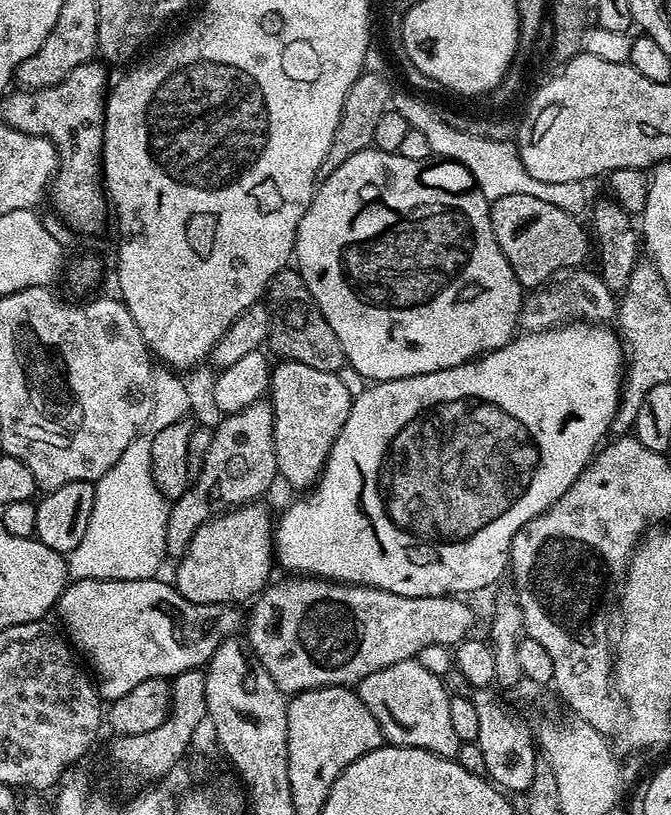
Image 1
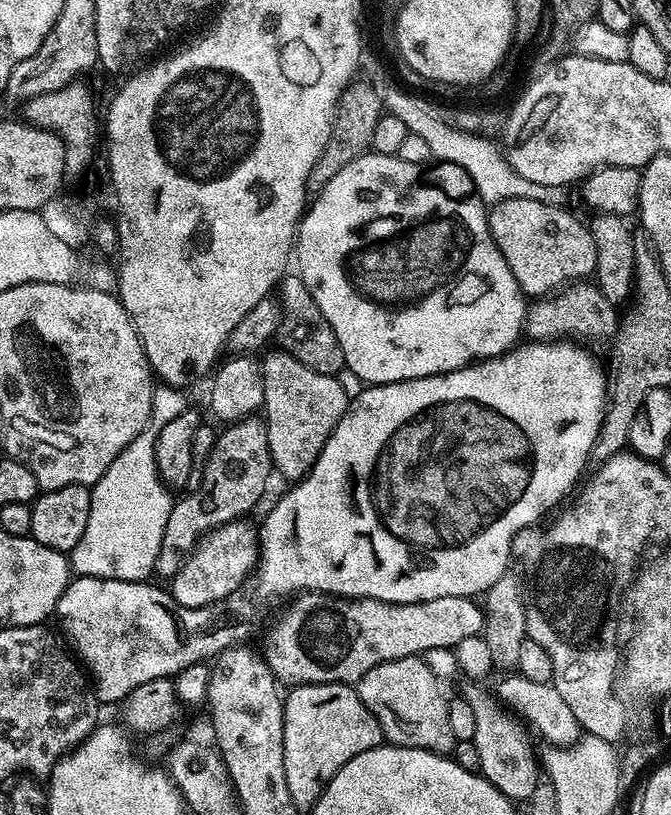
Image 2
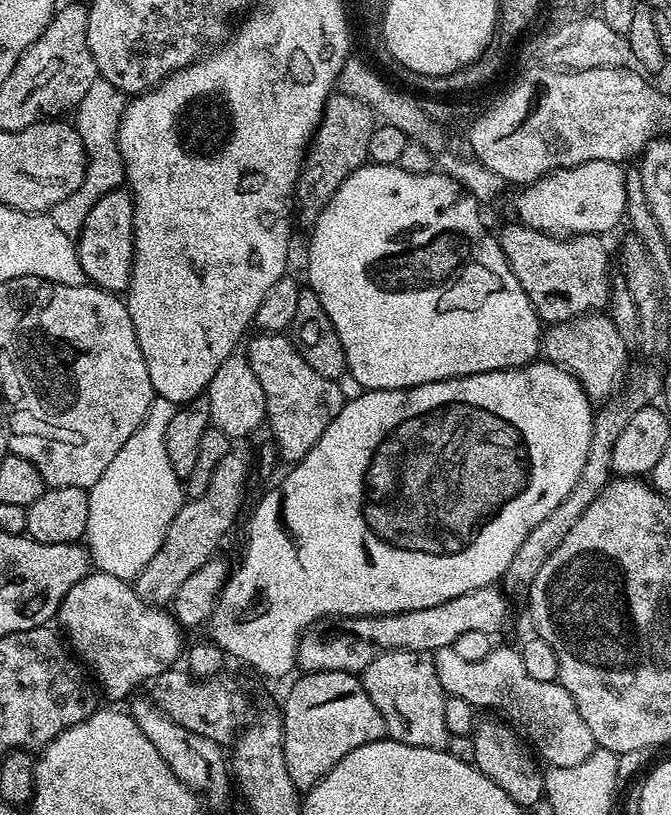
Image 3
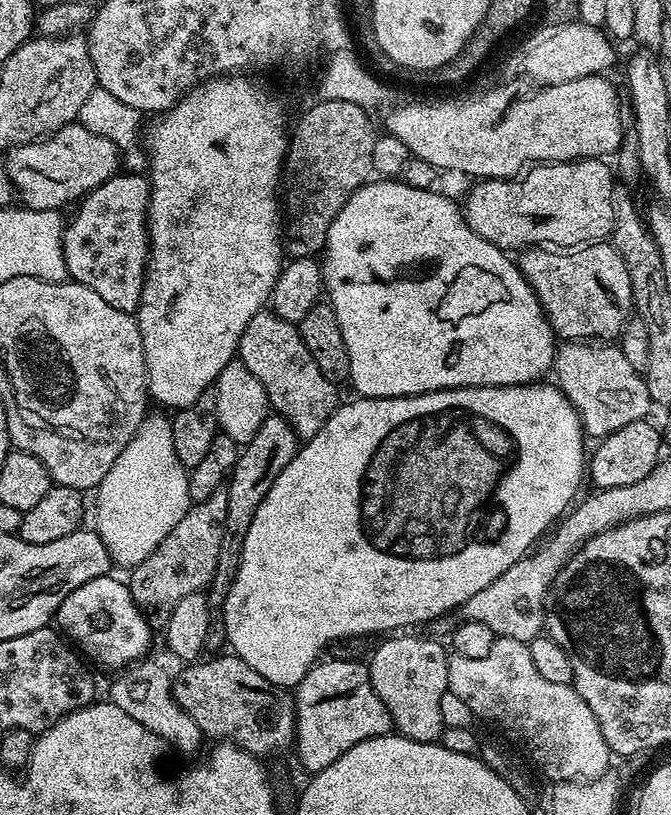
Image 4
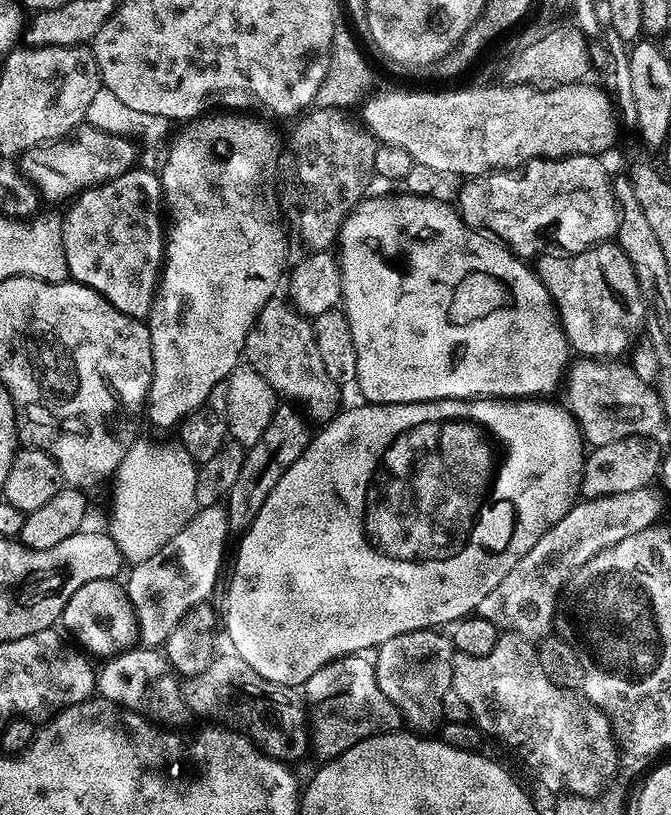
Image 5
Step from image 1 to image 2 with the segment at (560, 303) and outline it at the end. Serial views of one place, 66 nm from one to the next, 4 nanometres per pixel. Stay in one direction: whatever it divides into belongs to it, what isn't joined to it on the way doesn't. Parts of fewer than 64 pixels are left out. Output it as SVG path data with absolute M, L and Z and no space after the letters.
M586 282L583 284L573 285L565 289L560 297L540 298L535 301L536 304L527 309L526 312L526 336L532 342L564 342L571 338L573 341L580 340L608 340L611 341L616 335L618 327L618 308L617 305L606 302L602 290L596 287L595 283Z

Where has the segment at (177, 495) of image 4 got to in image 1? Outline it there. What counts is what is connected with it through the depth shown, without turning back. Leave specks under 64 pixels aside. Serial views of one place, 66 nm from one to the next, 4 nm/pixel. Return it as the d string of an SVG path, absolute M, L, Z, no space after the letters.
M156 366L152 369L152 413L148 419L147 430L140 433L122 450L122 458L102 474L100 480L95 481L94 510L90 510L90 522L86 526L86 534L82 534L82 542L74 546L72 552L67 553L66 563L68 576L73 581L82 579L100 580L151 580L157 575L160 563L166 560L164 547L166 546L166 522L170 501L165 498L152 477L152 463L150 462L150 442L152 433L163 430L174 422L185 419L192 408L192 396L188 388L179 380L177 373L167 366Z

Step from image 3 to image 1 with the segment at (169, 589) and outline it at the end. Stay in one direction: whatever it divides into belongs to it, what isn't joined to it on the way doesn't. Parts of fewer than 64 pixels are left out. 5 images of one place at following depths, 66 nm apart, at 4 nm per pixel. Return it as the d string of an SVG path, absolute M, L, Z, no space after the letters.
M267 399L246 406L246 410L229 412L220 425L212 428L210 450L206 450L206 462L202 462L202 474L189 483L188 489L177 500L171 501L166 522L165 553L179 558L188 549L190 538L207 520L213 520L221 512L227 512L241 504L251 504L277 479L274 454L274 428L272 406Z

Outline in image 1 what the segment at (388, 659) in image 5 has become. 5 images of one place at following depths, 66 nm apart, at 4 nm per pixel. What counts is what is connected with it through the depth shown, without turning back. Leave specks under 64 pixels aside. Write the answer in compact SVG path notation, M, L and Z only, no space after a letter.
M413 658L370 674L370 678L360 681L358 691L370 714L378 718L378 726L389 745L455 758L462 741L454 734L450 719L452 696L444 689L444 683L441 677L430 674L419 659Z

